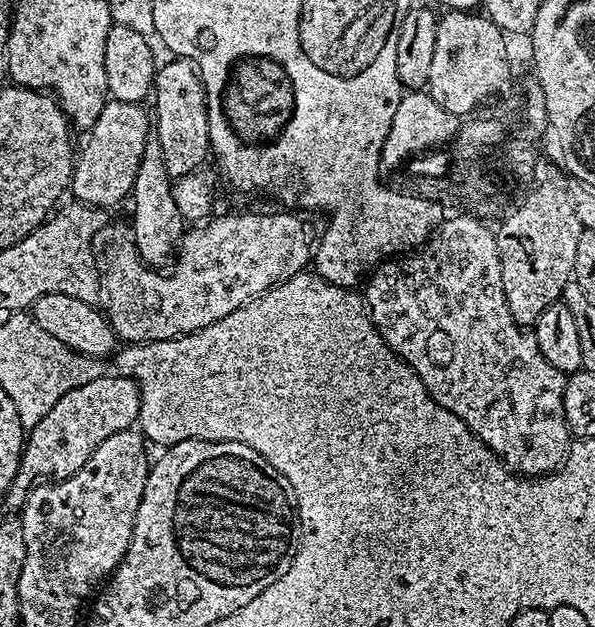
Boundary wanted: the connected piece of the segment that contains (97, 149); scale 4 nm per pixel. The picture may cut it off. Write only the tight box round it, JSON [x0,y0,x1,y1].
[69,99,152,210]

